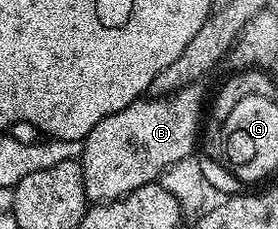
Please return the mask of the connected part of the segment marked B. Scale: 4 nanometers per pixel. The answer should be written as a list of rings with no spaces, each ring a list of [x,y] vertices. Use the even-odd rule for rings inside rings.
[[[200,85],[182,87],[163,97],[141,97],[135,103],[110,117],[102,117],[98,125],[82,140],[84,153],[78,162],[84,170],[86,197],[92,203],[102,203],[109,199],[121,199],[147,183],[157,182],[170,165],[189,158],[196,147],[196,134],[200,131],[200,110],[206,107],[206,95]]]

